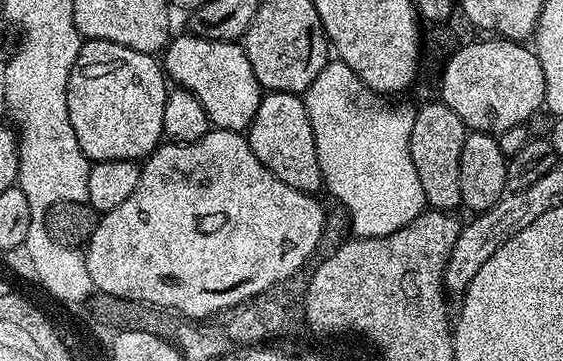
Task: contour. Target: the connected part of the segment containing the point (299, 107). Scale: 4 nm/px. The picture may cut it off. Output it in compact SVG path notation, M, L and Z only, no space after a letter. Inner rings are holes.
M271 91L263 94L260 109L256 109L256 117L250 122L248 138L252 153L269 169L273 175L280 177L284 185L292 185L297 191L318 193L323 190L322 170L316 157L316 137L312 133L312 121L308 121L306 100L301 94L293 95L287 91Z

